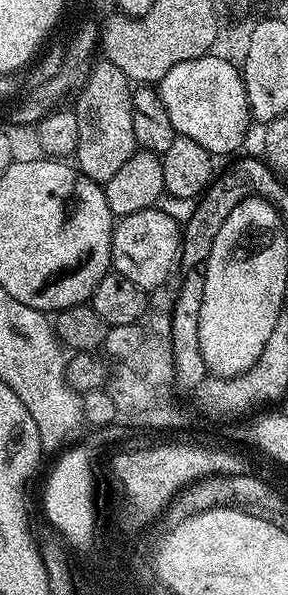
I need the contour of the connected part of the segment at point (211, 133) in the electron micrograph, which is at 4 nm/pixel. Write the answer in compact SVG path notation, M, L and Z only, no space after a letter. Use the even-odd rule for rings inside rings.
M208 53L199 59L181 61L181 65L173 65L173 69L169 69L169 73L165 73L165 77L159 80L157 90L169 113L169 121L173 121L175 132L184 139L197 141L197 145L204 147L212 157L219 157L237 150L242 145L243 138L247 135L249 112L240 68L215 54Z

